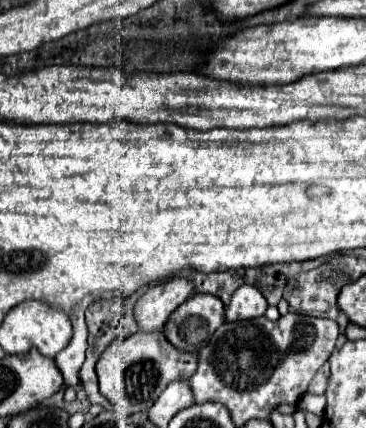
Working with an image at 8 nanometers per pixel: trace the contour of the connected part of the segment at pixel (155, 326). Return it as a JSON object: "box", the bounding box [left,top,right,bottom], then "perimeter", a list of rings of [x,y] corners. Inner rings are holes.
{"box":[134,277,192,331],"perimeter":[[[178,277],[150,287],[134,307],[138,327],[142,331],[162,331],[170,313],[190,297],[192,289],[190,281]]]}

